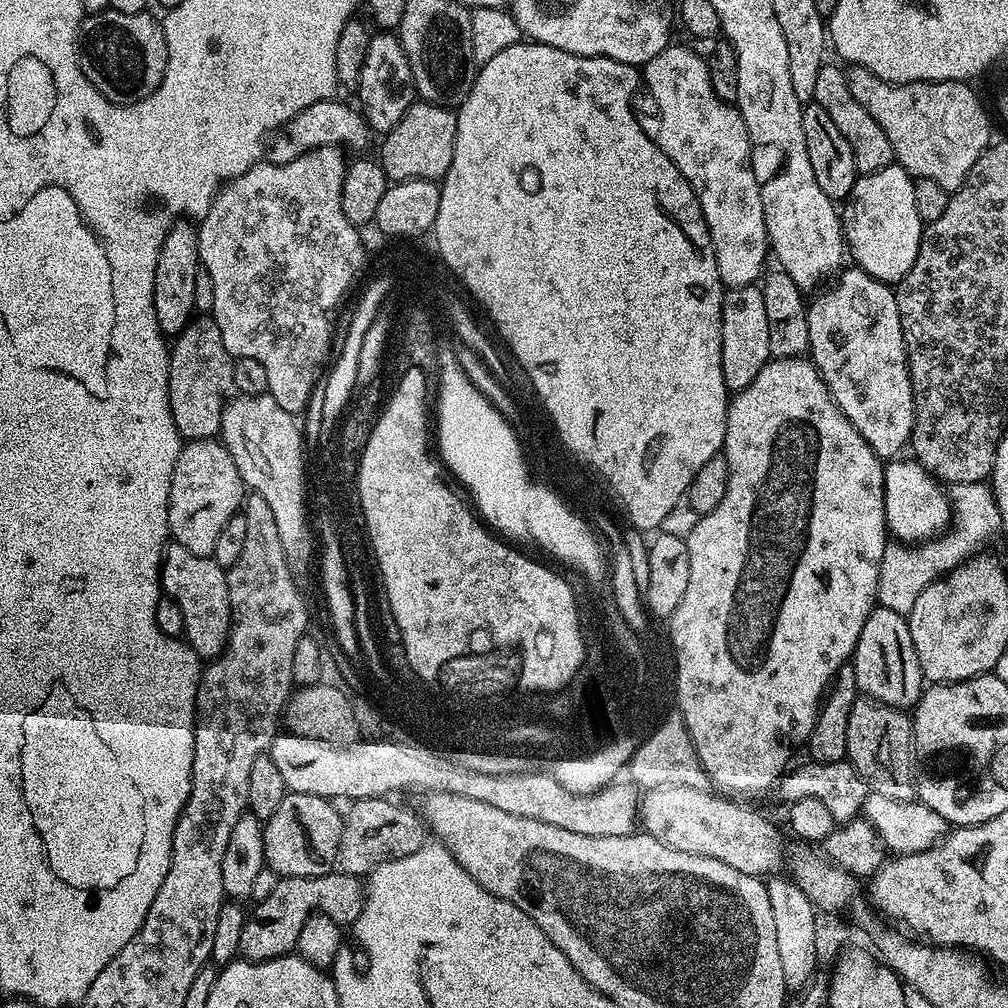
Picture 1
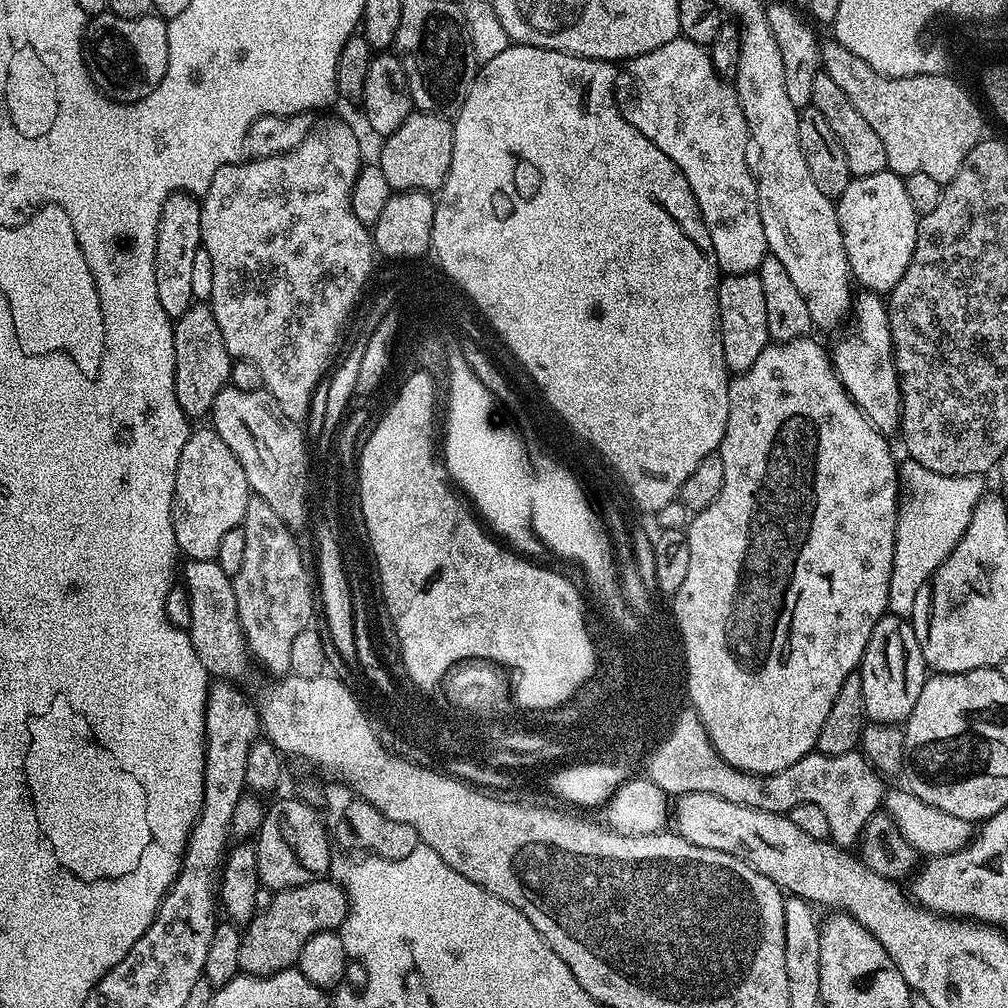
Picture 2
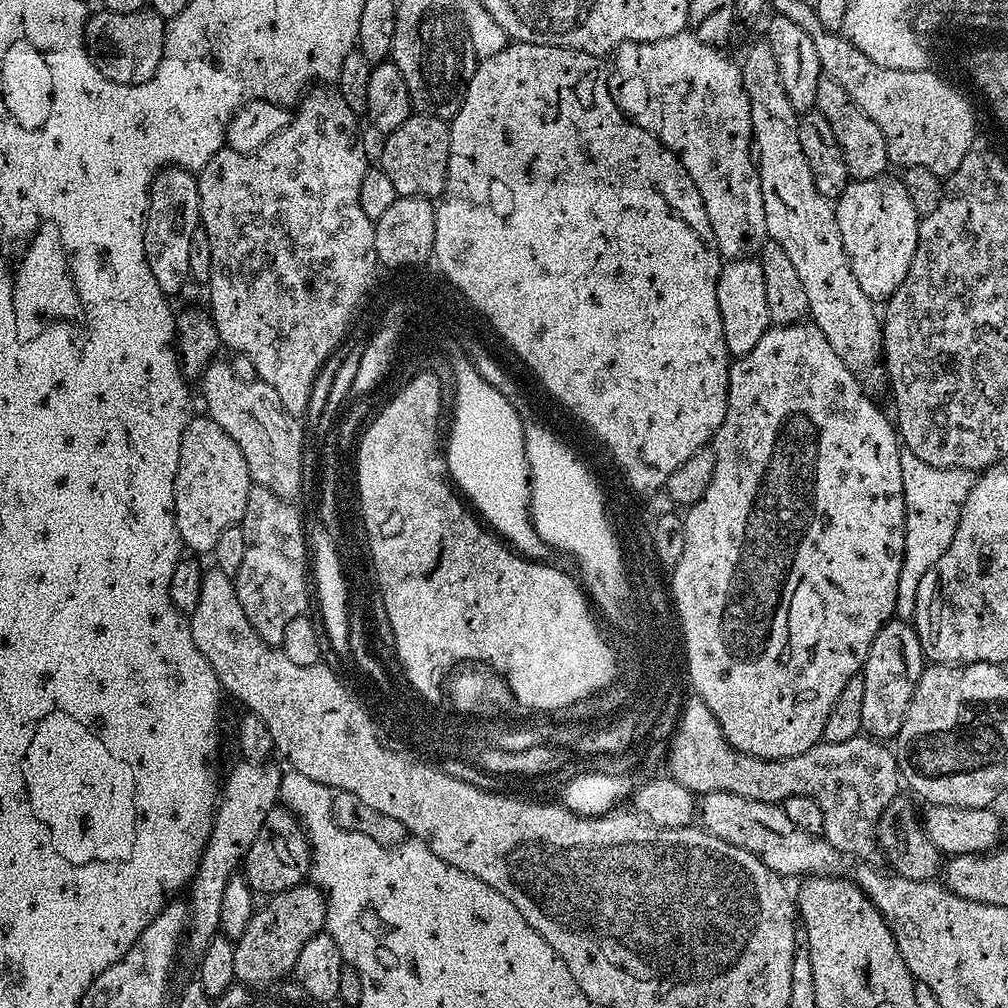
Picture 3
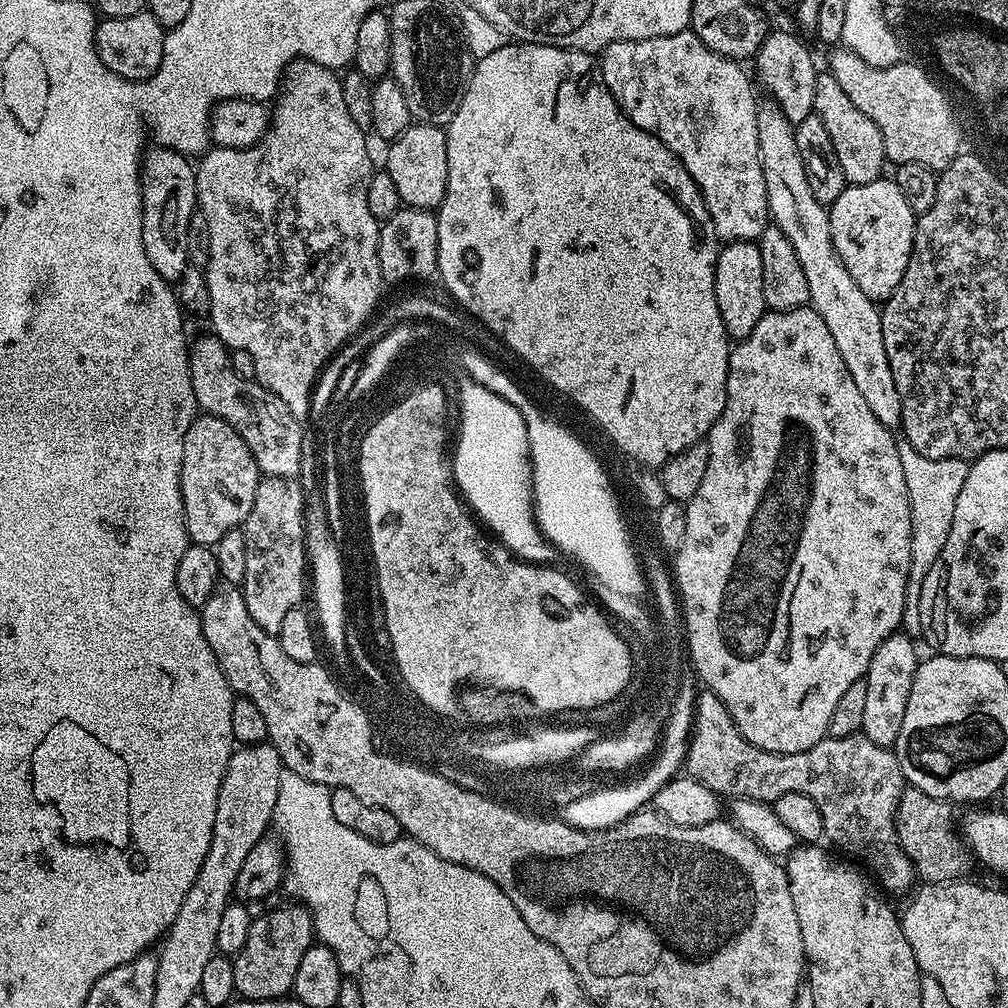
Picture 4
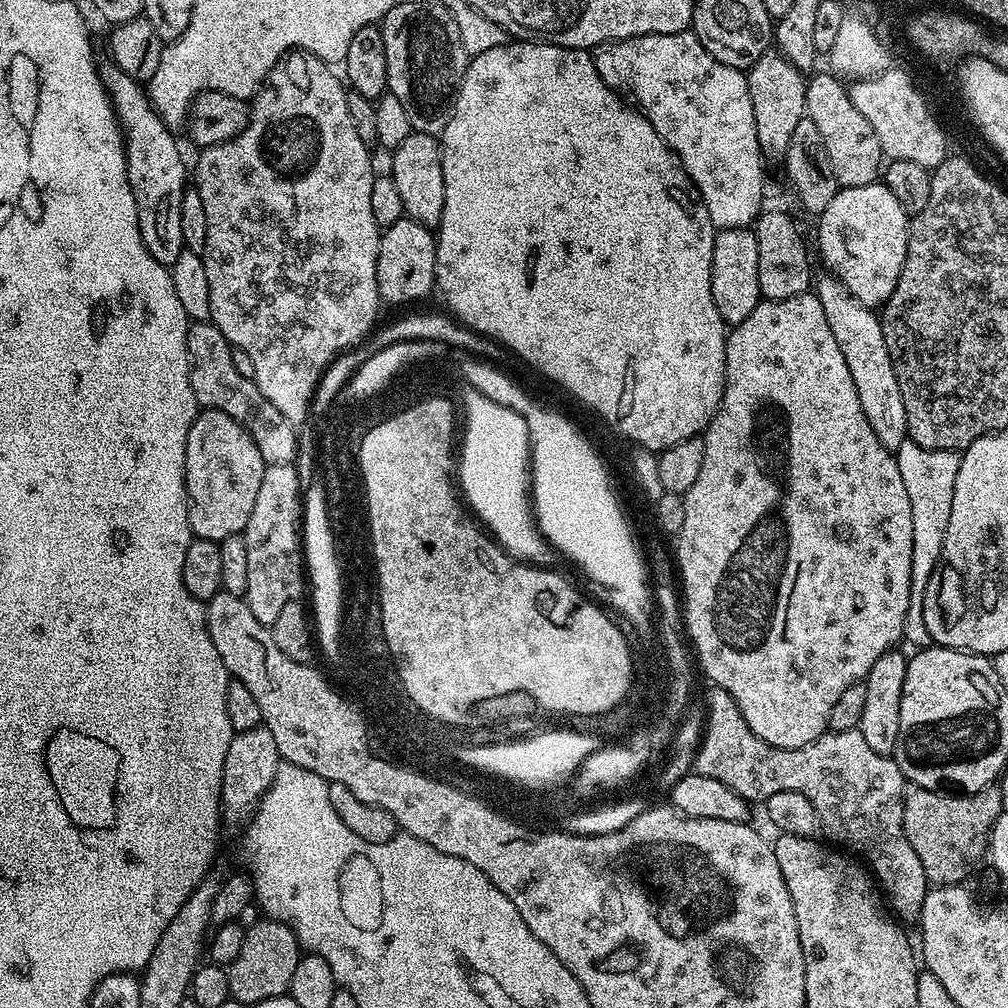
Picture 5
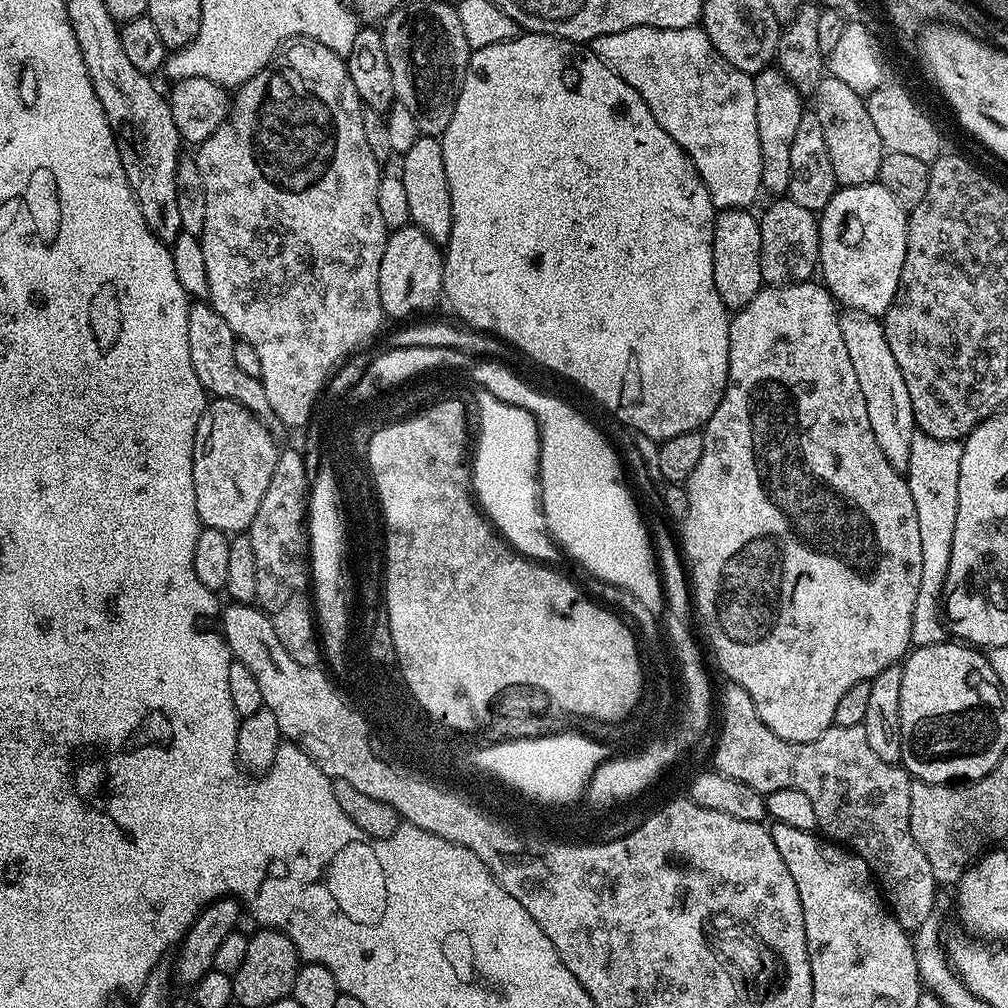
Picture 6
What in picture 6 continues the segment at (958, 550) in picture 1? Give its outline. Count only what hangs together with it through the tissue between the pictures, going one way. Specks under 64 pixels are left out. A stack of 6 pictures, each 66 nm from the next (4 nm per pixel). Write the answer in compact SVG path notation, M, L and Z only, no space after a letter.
M919 430L910 442L906 479L910 486L910 498L914 498L914 510L918 510L918 534L922 534L922 582L918 586L918 602L914 602L914 622L910 626L910 638L917 648L945 643L950 636L942 615L942 601L950 566L950 546L954 546L954 522L958 518L958 470L962 466L963 449L961 441L930 438Z

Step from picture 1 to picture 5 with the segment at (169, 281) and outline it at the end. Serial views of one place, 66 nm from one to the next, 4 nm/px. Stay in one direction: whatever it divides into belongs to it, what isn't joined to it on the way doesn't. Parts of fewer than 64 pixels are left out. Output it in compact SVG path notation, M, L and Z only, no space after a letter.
M115 62L107 63L101 63L98 71L124 134L126 170L132 192L136 195L138 230L153 258L161 266L171 266L184 249L182 198L190 180L190 172L184 169L184 156L180 153L179 142L168 129L171 128L169 121L160 116L148 97L145 85L121 70Z

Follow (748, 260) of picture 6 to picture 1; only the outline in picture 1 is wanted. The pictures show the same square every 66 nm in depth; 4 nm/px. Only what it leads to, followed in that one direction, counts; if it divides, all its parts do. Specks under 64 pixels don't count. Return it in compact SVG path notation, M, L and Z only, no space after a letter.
M751 284L727 289L722 306L722 378L729 393L735 394L750 386L769 359L770 325L766 323L766 302L762 302L759 287Z

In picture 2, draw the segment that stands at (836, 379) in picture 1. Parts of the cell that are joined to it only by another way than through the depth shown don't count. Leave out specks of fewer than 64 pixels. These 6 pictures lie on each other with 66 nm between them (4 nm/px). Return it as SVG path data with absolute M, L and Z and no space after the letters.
M867 290L861 291L854 300L851 324L849 332L841 331L841 336L830 344L832 365L846 394L860 407L864 417L883 436L891 437L900 431L902 394L896 373L896 359L892 353L892 331L885 297Z

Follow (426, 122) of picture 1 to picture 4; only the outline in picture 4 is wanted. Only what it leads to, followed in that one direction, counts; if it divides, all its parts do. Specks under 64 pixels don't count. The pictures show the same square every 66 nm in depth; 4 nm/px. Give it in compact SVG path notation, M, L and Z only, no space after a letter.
M414 122L397 140L391 141L387 145L386 171L398 190L401 205L425 210L439 209L448 185L447 141L448 133L441 125Z

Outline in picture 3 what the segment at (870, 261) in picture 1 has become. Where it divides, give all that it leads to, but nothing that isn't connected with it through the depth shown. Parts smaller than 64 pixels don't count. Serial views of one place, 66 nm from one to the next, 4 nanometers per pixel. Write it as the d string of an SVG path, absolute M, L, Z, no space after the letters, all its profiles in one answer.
M888 179L852 180L834 204L838 234L842 234L850 270L854 270L858 286L862 286L862 294L874 302L887 301L902 286L902 278L910 270L910 258L914 258L920 229L914 202L906 194L903 179Z

